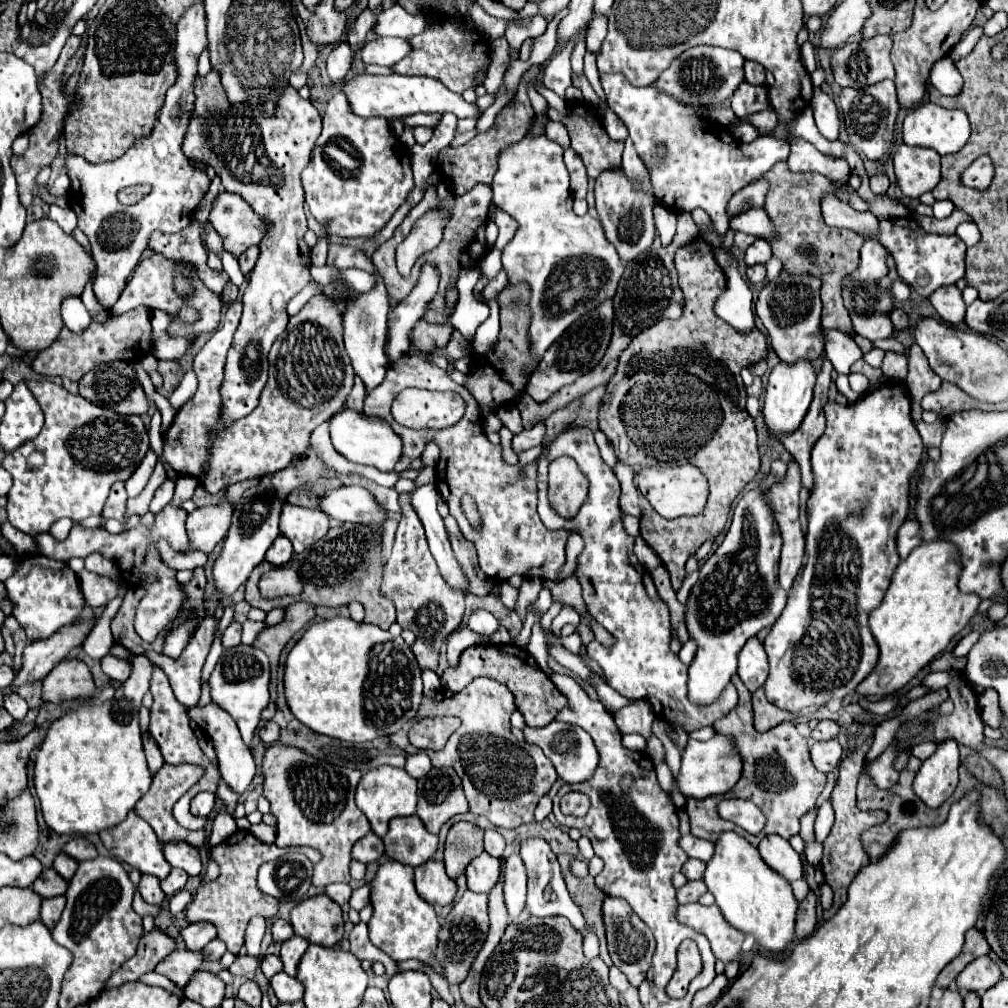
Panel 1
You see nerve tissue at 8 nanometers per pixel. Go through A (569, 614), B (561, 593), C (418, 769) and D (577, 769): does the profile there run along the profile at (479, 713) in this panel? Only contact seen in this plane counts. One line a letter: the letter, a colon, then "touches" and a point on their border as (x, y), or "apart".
A: apart
B: apart
C: touches (429, 757)
D: touches (544, 755)

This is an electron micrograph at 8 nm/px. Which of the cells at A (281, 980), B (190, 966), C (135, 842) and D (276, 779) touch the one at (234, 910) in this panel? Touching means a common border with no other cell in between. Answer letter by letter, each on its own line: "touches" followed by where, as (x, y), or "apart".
A: apart
B: apart
C: apart
D: touches (289, 846)

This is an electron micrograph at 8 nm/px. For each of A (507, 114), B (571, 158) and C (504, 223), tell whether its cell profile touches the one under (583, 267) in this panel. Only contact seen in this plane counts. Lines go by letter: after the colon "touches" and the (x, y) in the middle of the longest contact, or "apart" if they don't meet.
A: touches (502, 151)
B: touches (568, 173)
C: touches (511, 217)

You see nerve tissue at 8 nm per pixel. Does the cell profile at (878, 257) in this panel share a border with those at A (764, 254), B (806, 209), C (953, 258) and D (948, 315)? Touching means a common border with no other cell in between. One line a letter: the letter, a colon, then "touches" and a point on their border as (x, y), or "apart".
A: apart
B: touches (856, 267)
C: touches (883, 245)
D: apart

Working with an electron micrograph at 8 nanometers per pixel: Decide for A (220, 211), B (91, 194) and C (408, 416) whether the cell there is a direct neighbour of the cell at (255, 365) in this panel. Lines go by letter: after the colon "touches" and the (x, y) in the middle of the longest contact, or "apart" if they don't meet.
A: touches (247, 203)
B: touches (189, 120)
C: apart

